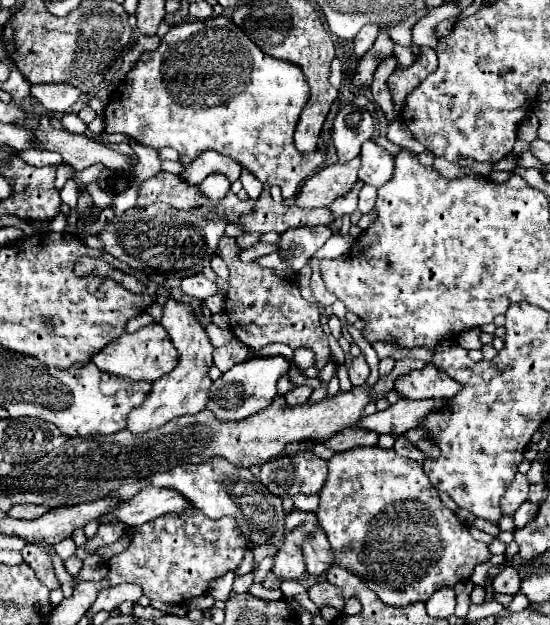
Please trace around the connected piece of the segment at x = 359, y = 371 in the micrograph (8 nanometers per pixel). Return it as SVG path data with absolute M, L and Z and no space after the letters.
M358 356L358 358L352 358L352 364L348 368L348 374L350 374L350 382L352 386L360 386L366 382L368 374L370 374L370 368L364 360L364 356Z

